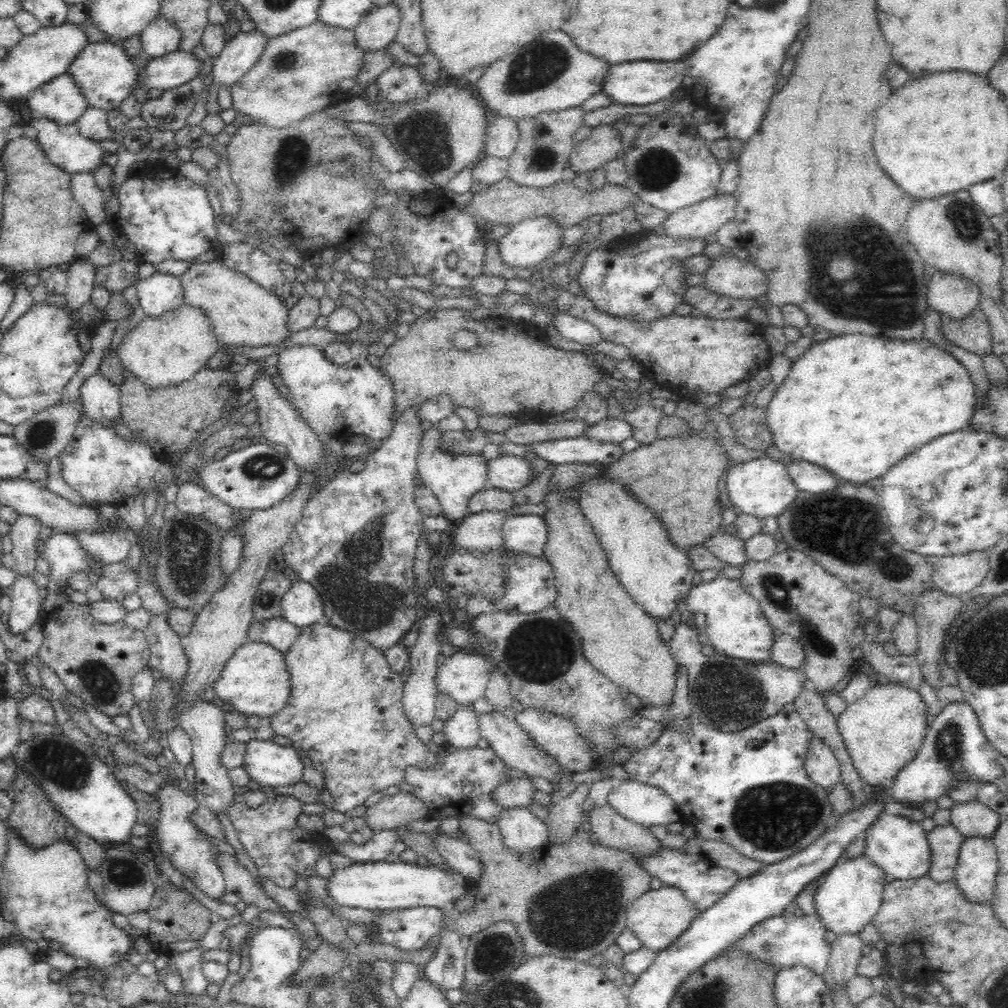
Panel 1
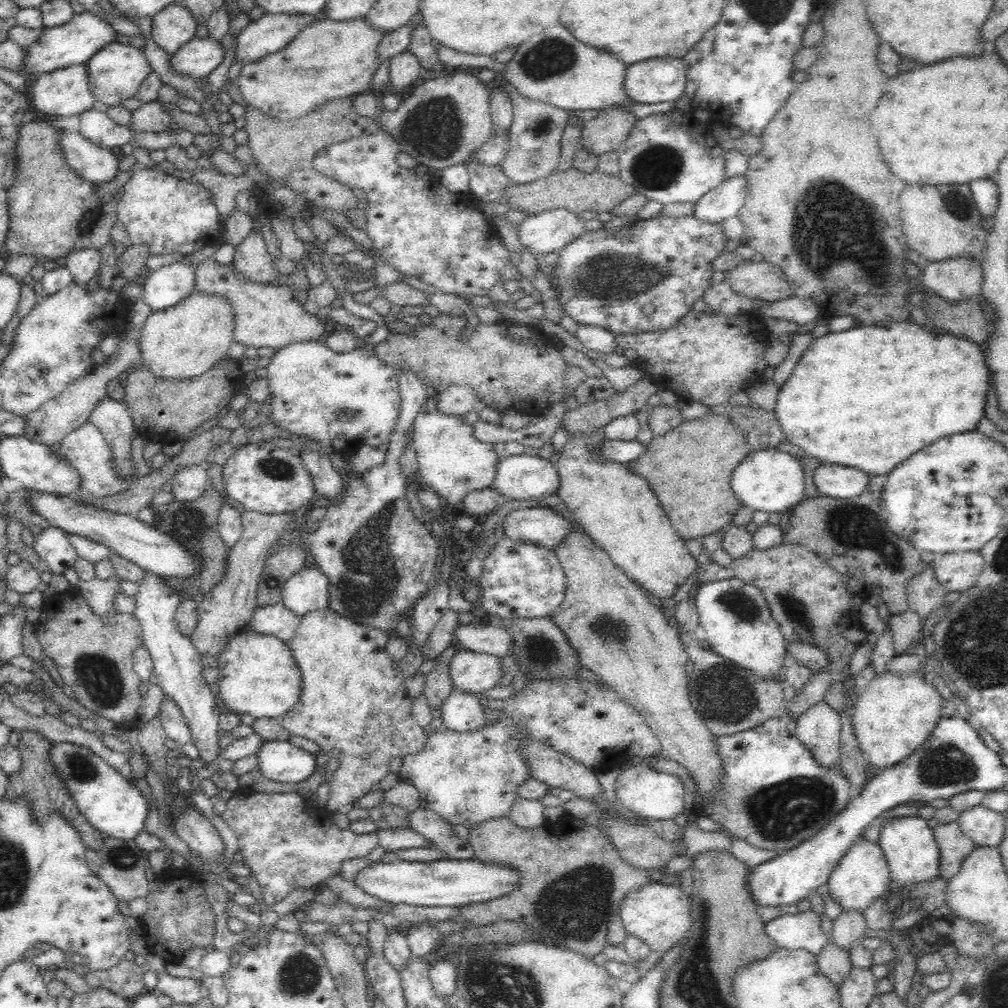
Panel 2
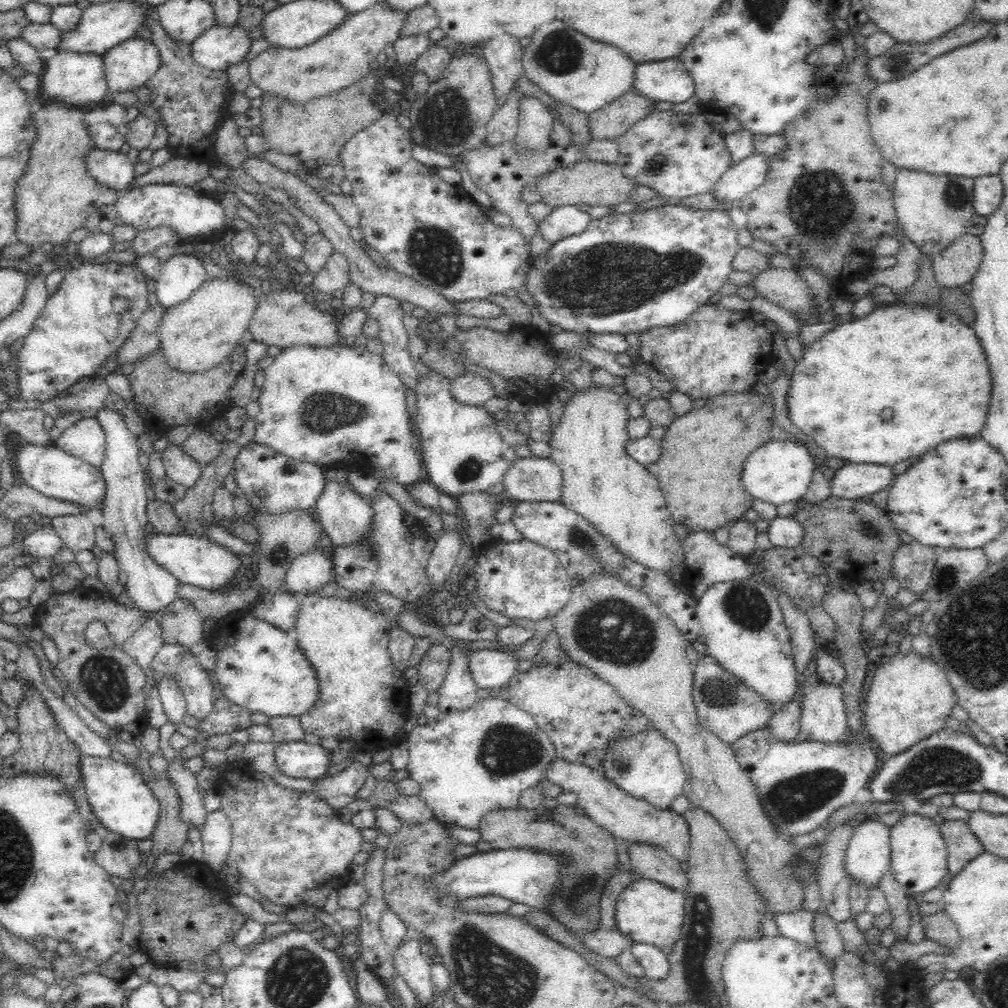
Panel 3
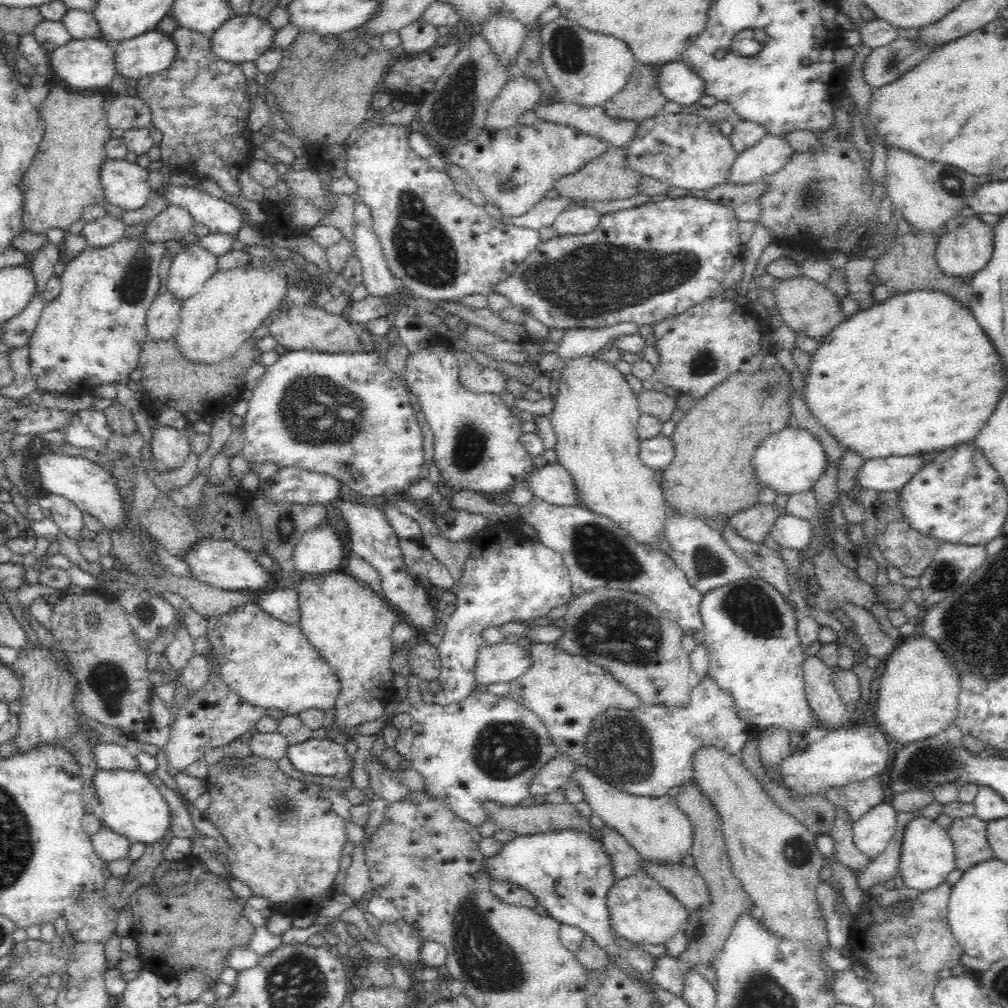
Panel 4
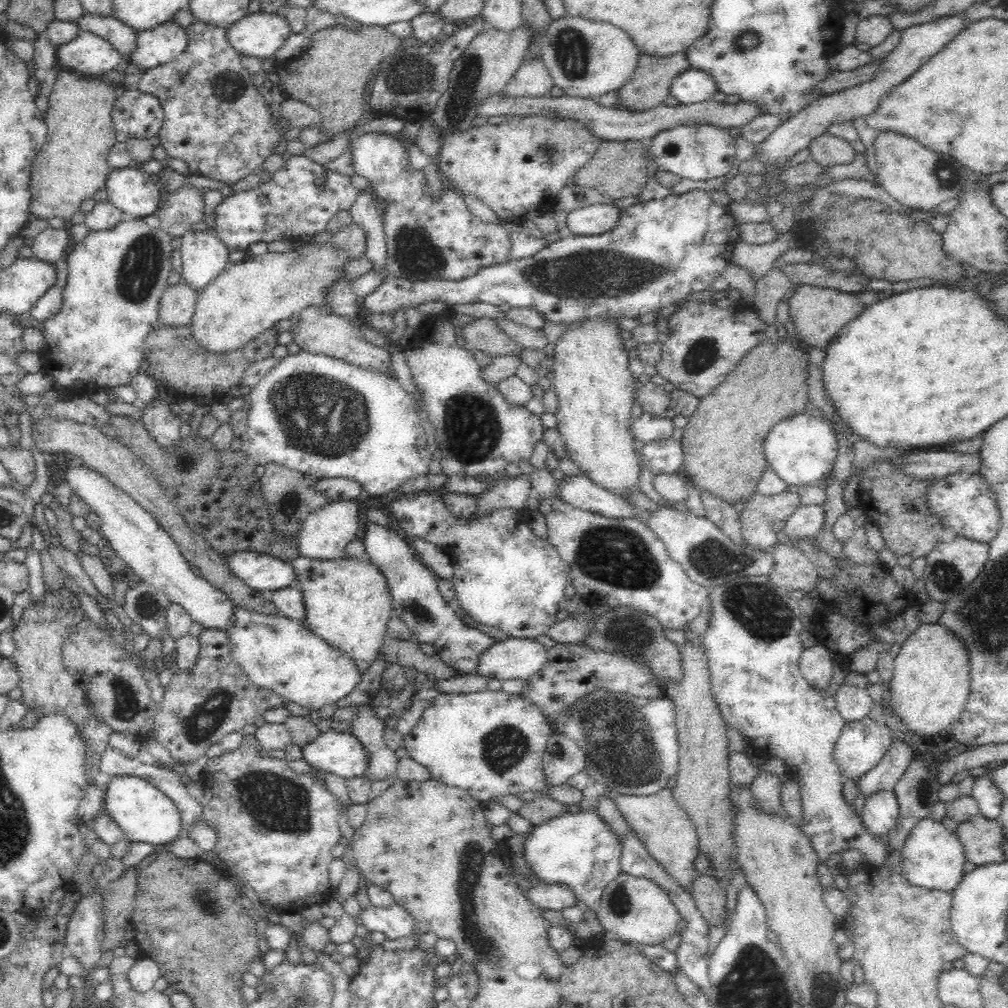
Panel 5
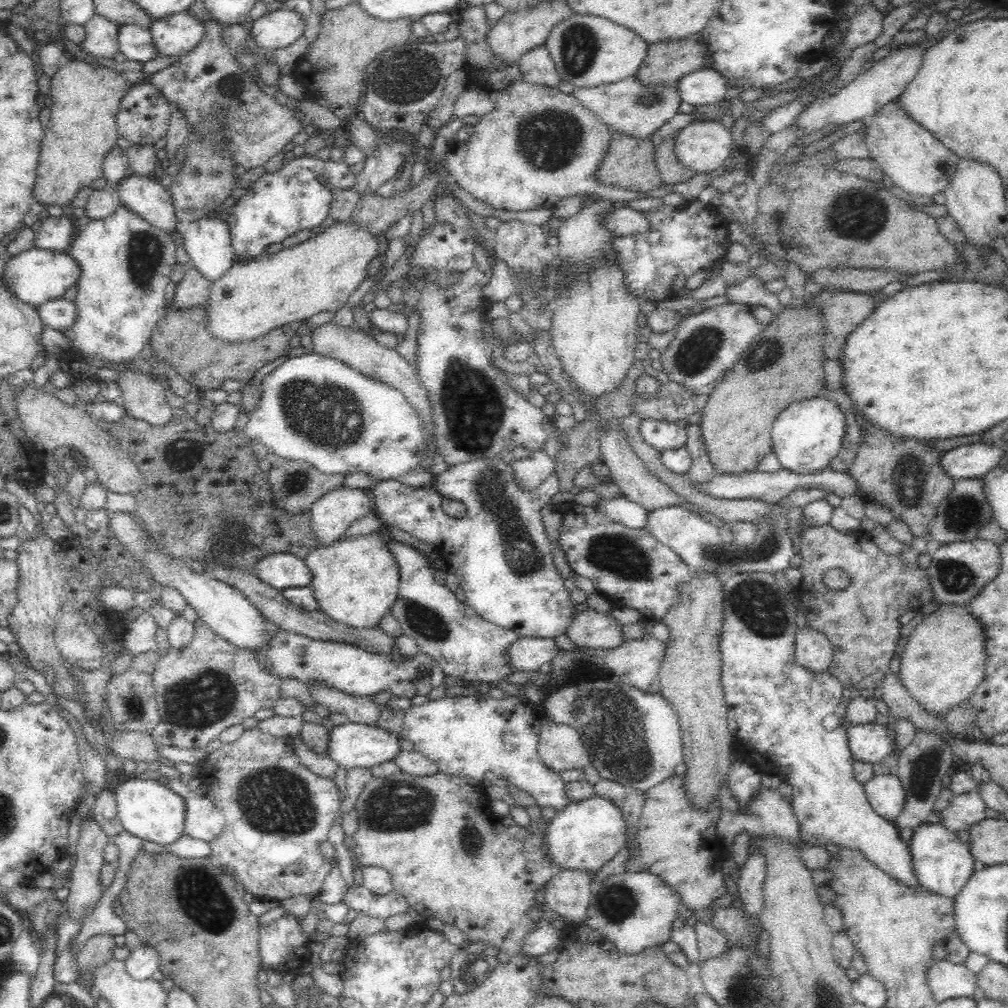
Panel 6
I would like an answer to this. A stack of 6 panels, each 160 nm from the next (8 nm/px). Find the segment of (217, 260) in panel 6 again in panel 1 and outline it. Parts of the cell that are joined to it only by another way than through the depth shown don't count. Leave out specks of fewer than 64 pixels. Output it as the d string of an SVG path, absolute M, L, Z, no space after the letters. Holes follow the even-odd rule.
M156 271L147 279L138 281L135 287L139 304L148 317L159 317L183 303L184 289L178 276Z

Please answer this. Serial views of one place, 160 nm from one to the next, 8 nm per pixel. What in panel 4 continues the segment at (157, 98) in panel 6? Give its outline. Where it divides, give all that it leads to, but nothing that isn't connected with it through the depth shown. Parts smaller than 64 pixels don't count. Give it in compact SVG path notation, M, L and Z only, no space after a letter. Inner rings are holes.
M119 95L110 102L110 108L106 113L108 126L120 128L124 131L132 128L150 127L152 117L150 108L139 96Z

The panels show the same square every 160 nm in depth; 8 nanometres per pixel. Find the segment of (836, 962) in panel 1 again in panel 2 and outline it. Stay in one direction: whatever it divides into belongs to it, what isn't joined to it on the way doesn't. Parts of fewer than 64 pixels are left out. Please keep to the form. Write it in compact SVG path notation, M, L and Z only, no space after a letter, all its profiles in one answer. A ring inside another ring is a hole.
M841 912L833 921L832 943L836 943L841 950L849 952L849 954L851 948L860 944L864 936L866 936L866 919L860 912Z

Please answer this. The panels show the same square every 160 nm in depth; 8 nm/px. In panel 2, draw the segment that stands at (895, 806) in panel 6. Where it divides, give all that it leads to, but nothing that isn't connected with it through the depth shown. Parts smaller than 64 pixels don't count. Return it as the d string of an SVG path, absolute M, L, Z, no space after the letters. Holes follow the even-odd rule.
M861 838L854 846L850 846L848 852L833 869L826 886L831 898L840 905L840 912L860 912L863 914L868 907L887 894L890 880L888 862L880 846Z

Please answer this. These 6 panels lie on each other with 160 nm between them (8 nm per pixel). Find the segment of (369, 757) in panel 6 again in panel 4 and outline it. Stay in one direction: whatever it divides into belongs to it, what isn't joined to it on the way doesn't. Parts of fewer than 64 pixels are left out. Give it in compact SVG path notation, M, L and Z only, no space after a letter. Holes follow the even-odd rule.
M331 738L308 739L289 745L285 756L297 771L304 774L320 774L344 778L353 770L353 761L348 757L343 745Z

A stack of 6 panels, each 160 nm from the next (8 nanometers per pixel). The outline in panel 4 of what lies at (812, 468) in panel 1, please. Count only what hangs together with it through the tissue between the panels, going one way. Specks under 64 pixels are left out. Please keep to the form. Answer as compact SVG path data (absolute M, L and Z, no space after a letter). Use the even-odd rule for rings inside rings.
M921 455L866 459L856 474L855 489L857 492L876 490L878 493L900 491L924 464L926 461Z

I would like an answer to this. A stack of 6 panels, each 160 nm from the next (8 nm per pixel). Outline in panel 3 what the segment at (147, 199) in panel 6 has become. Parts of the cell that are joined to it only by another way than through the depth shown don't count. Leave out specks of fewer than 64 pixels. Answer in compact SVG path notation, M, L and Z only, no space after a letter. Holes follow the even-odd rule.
M96 146L88 148L84 163L86 163L86 171L98 184L120 194L125 192L130 180L134 178L132 170L135 164L128 159L127 154L118 151Z

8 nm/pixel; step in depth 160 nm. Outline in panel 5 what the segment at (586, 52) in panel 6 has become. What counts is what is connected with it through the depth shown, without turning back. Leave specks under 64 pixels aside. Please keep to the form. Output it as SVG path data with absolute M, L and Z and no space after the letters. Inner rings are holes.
M566 14L551 20L539 40L544 67L555 86L571 97L597 100L607 92L618 90L633 75L641 55L632 38L620 28Z

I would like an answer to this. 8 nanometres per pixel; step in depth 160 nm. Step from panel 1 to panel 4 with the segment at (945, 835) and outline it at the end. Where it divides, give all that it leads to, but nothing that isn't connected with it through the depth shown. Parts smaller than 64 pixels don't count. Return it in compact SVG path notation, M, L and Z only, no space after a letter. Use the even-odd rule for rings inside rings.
M976 816L958 818L946 830L955 851L955 869L964 872L972 866L993 858L987 840L987 821Z

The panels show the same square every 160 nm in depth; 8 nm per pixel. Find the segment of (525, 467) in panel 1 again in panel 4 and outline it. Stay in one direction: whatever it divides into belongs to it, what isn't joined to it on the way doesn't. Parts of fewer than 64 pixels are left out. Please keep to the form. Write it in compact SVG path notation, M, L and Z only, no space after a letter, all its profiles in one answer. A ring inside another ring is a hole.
M558 462L535 467L535 470L526 476L524 483L534 497L541 498L548 504L580 505L572 476Z

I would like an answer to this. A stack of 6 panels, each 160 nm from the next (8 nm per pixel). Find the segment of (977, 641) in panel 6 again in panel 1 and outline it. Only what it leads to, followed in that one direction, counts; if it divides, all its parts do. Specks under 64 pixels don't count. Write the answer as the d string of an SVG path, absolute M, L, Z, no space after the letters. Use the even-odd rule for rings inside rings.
M903 684L875 685L853 703L848 703L836 719L840 739L852 759L852 765L868 786L885 786L900 769L914 760L926 728L926 705L918 691Z

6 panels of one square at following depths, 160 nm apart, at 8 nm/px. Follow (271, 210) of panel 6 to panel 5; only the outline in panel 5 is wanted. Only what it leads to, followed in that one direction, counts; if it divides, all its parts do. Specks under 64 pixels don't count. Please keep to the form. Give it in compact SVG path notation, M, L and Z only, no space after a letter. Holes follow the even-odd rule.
M294 155L272 179L259 183L253 189L224 197L212 213L216 236L231 249L246 251L254 242L270 242L276 239L303 239L306 235L325 231L328 221L338 212L349 211L360 191L350 183L350 177L325 170L321 164L306 155Z

